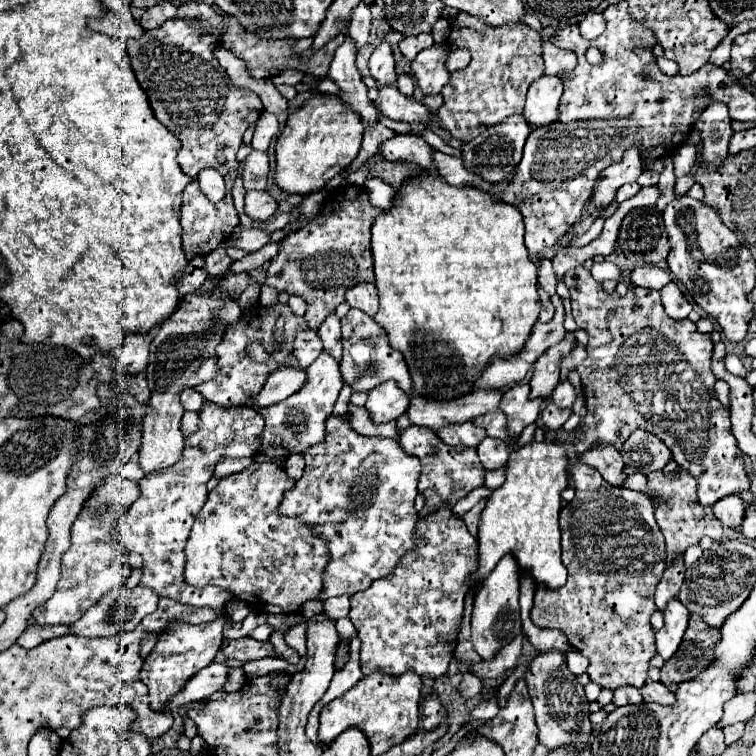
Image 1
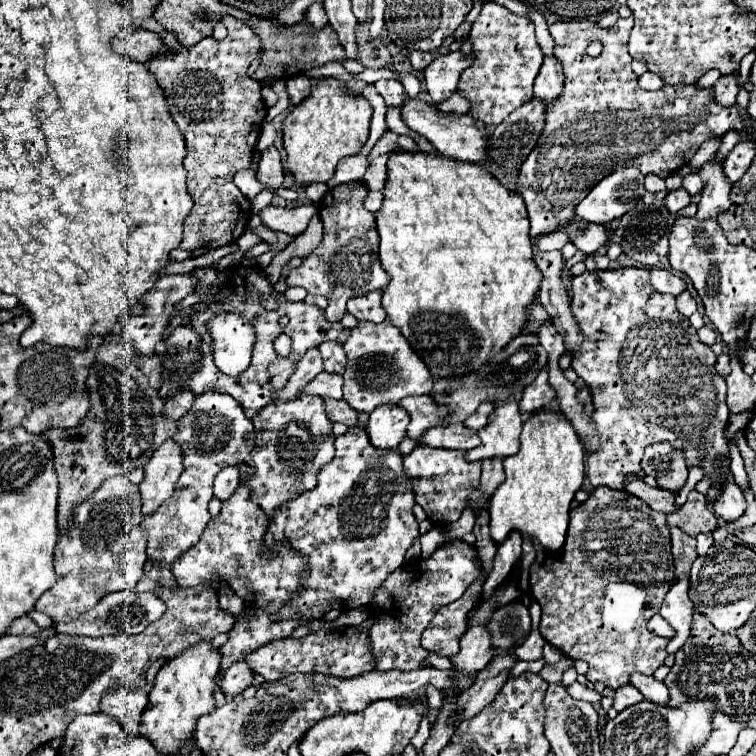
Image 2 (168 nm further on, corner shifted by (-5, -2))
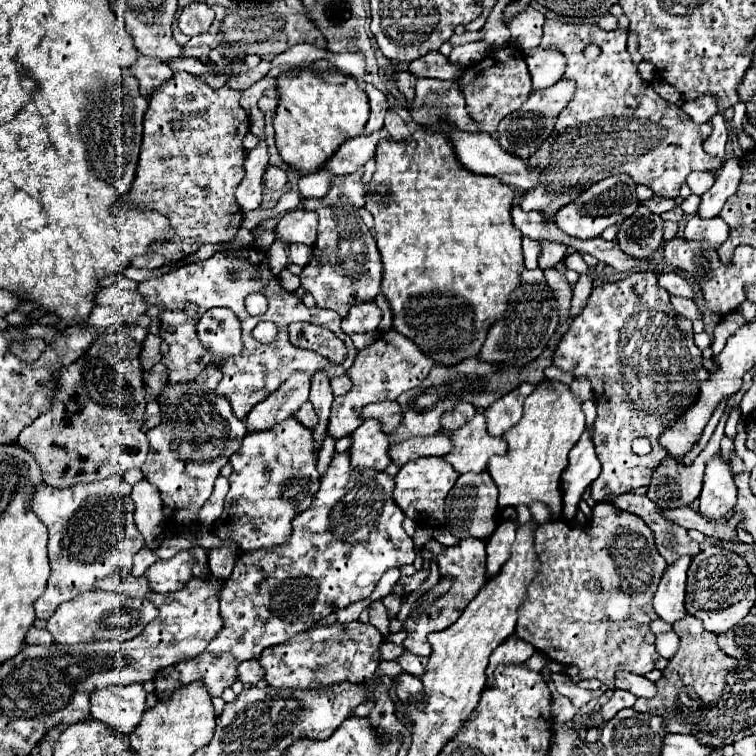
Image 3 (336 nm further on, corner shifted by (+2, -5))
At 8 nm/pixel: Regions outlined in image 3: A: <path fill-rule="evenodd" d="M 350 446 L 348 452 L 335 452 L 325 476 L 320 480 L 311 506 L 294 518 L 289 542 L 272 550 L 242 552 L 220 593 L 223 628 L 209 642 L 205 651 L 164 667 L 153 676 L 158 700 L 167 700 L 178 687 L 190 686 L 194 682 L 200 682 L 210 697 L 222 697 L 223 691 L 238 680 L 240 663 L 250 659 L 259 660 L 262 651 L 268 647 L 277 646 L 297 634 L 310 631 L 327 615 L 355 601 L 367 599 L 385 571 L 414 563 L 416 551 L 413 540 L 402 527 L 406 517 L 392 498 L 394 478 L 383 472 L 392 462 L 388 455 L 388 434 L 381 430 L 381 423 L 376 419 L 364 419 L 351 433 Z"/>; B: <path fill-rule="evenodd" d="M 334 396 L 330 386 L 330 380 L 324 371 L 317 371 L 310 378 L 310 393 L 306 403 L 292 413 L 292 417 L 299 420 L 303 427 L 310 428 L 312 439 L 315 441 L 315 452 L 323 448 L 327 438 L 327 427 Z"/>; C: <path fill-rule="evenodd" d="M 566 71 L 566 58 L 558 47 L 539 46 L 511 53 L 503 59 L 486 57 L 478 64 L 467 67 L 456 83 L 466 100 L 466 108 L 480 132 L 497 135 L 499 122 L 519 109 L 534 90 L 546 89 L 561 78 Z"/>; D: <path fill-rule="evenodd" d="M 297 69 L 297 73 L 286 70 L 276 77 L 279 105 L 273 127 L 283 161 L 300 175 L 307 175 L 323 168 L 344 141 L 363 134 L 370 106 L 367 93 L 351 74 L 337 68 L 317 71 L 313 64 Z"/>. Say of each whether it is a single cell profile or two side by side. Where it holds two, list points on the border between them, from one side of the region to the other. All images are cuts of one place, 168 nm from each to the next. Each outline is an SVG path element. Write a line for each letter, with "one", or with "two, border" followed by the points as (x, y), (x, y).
A: two, border (348, 452), (349, 464), (354, 470), (374, 469), (382, 472)
B: two, border (308, 399), (316, 418), (315, 424), (309, 427)
C: two, border (519, 54), (524, 59), (533, 90)
D: one

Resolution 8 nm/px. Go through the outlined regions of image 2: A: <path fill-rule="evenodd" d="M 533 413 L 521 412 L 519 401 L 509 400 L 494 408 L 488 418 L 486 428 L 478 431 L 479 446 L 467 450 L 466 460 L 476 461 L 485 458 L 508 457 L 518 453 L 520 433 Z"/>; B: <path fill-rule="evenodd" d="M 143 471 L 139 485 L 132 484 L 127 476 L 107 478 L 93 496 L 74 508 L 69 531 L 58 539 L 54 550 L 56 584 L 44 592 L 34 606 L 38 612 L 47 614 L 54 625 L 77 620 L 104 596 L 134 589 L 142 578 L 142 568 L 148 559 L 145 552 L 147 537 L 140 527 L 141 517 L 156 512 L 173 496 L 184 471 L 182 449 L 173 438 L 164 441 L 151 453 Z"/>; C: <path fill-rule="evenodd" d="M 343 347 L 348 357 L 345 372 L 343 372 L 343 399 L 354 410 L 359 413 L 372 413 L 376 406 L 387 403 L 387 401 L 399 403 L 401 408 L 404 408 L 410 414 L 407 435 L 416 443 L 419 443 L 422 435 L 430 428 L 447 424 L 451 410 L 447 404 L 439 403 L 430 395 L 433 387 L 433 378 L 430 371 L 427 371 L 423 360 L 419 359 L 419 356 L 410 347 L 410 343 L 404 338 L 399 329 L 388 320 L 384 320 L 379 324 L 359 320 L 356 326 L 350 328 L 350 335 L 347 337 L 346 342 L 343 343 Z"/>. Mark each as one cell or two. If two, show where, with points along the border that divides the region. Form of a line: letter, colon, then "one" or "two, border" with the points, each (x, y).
A: one
B: two, border (139, 485), (140, 500), (142, 515)
C: two, border (429, 393), (409, 395), (404, 397), (399, 403)

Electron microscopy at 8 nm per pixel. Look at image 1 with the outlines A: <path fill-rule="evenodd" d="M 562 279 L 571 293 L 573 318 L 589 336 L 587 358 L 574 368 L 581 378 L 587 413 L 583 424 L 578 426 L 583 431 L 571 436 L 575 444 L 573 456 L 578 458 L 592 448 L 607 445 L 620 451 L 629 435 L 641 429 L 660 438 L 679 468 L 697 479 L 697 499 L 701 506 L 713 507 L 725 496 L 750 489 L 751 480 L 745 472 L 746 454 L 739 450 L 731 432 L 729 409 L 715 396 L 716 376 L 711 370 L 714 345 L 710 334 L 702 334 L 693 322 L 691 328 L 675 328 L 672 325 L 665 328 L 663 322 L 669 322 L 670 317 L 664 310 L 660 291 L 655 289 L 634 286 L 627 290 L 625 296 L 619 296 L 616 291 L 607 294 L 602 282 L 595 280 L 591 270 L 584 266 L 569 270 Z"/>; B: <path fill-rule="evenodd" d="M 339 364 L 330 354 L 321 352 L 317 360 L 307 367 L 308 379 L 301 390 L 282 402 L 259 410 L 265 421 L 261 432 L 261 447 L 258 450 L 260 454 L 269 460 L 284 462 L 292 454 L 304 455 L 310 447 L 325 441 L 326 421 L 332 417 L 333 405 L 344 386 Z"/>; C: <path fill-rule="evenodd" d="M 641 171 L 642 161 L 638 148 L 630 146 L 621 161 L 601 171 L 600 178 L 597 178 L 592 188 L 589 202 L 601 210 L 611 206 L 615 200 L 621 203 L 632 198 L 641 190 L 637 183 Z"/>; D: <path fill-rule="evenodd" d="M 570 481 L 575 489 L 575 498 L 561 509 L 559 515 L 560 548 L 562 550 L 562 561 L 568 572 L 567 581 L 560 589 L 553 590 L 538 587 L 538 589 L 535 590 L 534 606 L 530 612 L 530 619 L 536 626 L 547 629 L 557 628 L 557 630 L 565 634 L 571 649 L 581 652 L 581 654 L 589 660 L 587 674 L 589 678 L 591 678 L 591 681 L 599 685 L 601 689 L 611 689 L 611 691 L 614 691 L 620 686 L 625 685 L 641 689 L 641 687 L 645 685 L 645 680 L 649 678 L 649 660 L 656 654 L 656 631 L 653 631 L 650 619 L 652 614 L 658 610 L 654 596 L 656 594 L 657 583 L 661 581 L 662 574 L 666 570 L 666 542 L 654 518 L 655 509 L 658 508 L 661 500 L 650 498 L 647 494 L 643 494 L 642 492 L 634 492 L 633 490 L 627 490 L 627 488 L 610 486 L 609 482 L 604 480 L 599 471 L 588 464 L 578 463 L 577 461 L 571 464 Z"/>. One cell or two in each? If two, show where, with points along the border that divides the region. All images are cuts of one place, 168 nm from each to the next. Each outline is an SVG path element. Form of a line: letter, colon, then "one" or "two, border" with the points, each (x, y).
A: one
B: one
C: two, border (636, 182), (625, 183), (616, 192), (616, 199)
D: one

